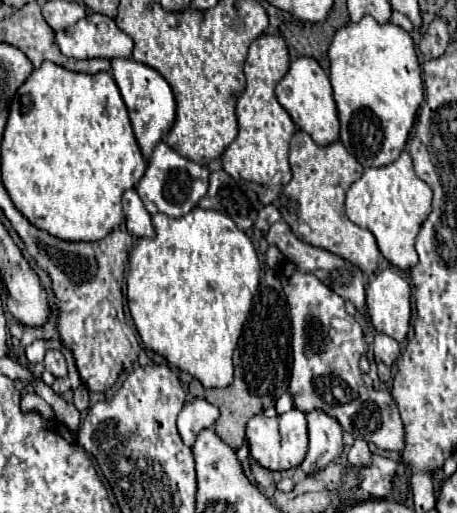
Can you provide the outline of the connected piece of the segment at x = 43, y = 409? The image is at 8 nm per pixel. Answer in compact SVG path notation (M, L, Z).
M22 394L22 398L20 398L20 408L22 408L22 412L38 412L42 418L52 418L54 414L52 414L52 408L38 396L38 394Z

